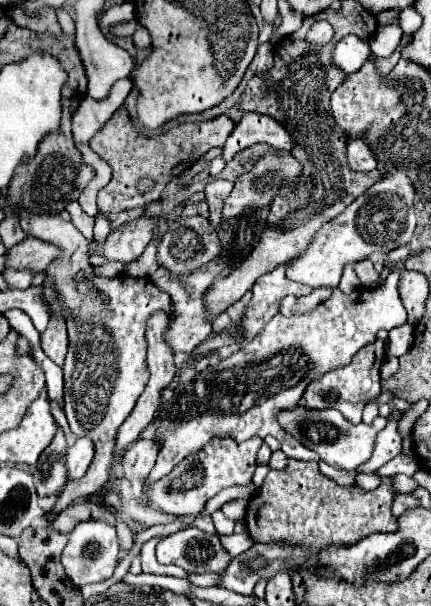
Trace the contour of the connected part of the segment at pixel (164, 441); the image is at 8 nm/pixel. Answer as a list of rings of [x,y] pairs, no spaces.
[[[395,268],[377,288],[357,288],[353,294],[335,288],[329,300],[321,302],[305,316],[285,318],[283,314],[277,314],[253,342],[231,354],[227,360],[221,360],[217,366],[197,372],[191,382],[179,384],[175,394],[159,408],[159,428],[155,434],[159,454],[143,486],[141,502],[153,508],[147,496],[149,486],[169,474],[187,454],[195,454],[209,442],[209,438],[217,436],[245,442],[251,436],[265,438],[271,434],[281,442],[281,450],[289,458],[319,462],[317,454],[293,440],[275,422],[275,414],[283,408],[293,408],[305,392],[305,386],[321,378],[321,374],[327,374],[337,366],[347,366],[363,346],[377,340],[379,330],[391,330],[407,320],[405,306],[397,292],[399,274],[401,272]]]

